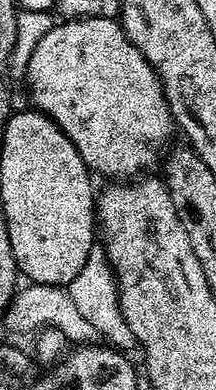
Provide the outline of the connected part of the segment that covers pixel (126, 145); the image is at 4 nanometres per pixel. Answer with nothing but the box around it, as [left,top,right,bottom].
[24,16,176,182]

